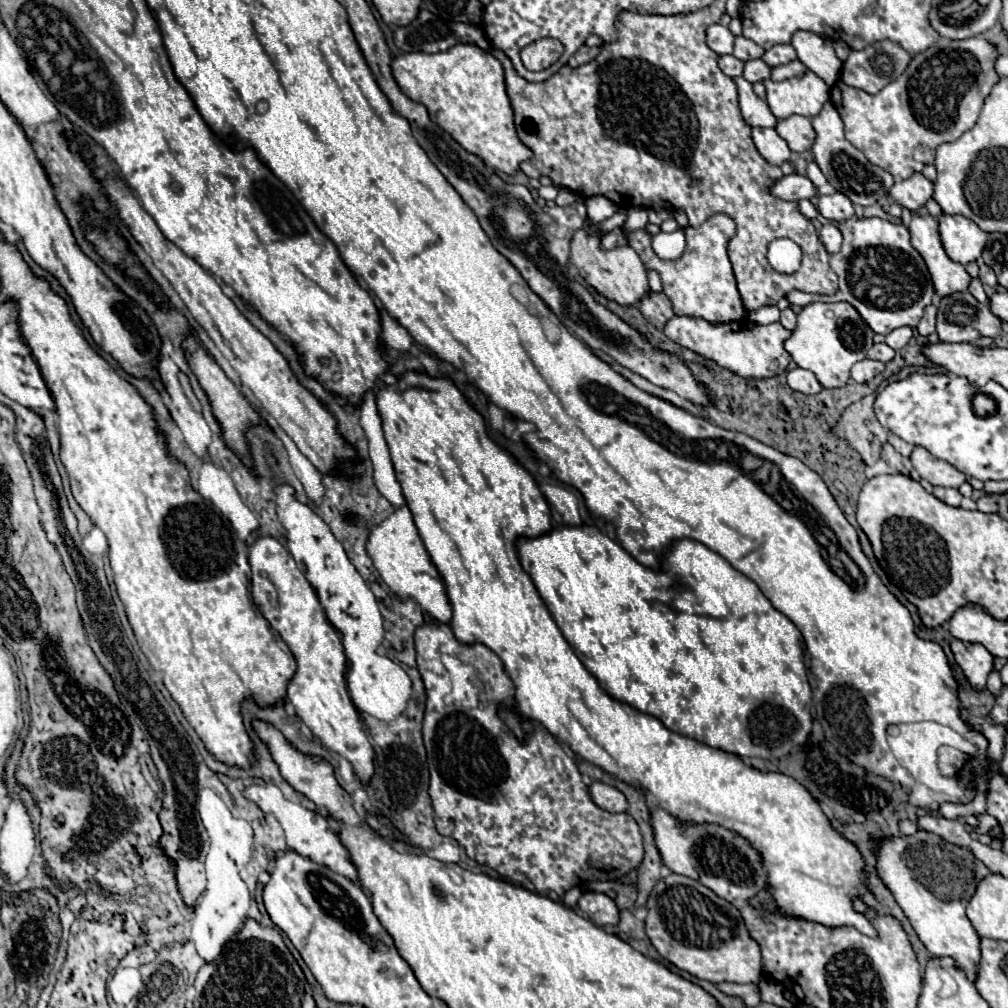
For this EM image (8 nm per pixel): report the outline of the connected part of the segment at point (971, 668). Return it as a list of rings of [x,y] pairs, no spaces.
[[[952,640],[950,648],[954,652],[956,662],[960,664],[960,668],[964,670],[968,682],[976,688],[982,690],[986,686],[988,674],[994,668],[994,656],[982,646],[982,644],[968,644],[962,640]]]

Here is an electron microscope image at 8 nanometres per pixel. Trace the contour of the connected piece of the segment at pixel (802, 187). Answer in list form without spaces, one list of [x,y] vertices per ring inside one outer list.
[[[788,174],[782,176],[780,180],[772,182],[770,186],[770,194],[782,200],[802,200],[802,198],[812,198],[816,194],[814,184],[800,174]]]

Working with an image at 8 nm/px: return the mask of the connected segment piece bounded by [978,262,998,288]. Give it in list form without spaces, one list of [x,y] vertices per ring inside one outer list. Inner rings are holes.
[[[978,262],[980,264],[980,274],[978,274],[978,278],[980,278],[980,282],[982,284],[988,284],[988,286],[996,286],[998,282],[996,282],[996,274],[992,272],[992,268],[988,268],[984,262]]]

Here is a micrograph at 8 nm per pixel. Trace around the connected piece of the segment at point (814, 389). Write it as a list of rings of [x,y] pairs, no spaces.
[[[794,368],[794,370],[788,372],[788,386],[792,390],[804,392],[804,394],[818,394],[822,390],[816,376],[810,370],[804,370],[804,368]]]

